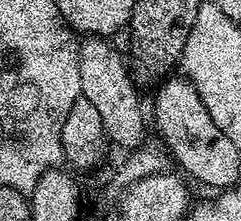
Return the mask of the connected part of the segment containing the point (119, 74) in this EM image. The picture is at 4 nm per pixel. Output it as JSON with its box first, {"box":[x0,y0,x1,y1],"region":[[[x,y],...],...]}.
{"box":[79,35,147,151],"region":[[[90,35],[79,44],[80,87],[82,96],[88,99],[88,103],[92,103],[92,107],[96,107],[100,119],[104,119],[107,138],[113,144],[115,141],[125,151],[133,151],[147,140],[146,121],[142,118],[142,105],[138,102],[137,91],[134,90],[135,82],[132,80],[131,70],[109,43],[109,40],[101,36]]]}

